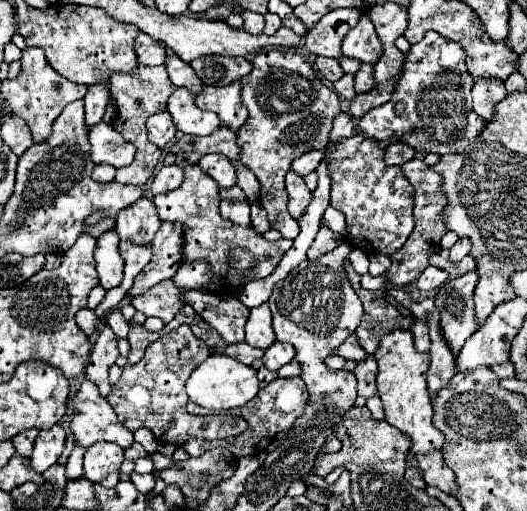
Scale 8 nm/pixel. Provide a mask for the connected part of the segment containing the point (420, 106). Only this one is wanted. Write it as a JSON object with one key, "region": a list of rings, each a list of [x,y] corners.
{"region":[[[428,31],[420,43],[410,47],[396,93],[392,93],[388,103],[372,109],[358,121],[360,131],[380,143],[398,137],[402,143],[424,153],[464,153],[468,143],[472,143],[484,127],[484,121],[480,121],[472,109],[470,91],[474,79],[464,59],[466,53],[460,43],[440,37],[436,31]]]}

